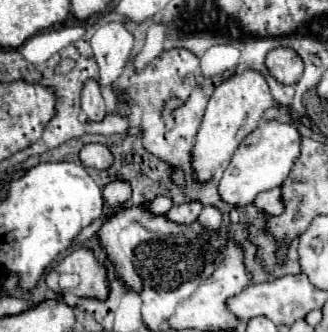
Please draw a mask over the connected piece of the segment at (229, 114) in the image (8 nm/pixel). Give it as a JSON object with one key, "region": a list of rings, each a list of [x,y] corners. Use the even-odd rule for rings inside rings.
{"region":[[[245,70],[241,74],[233,74],[231,78],[223,80],[205,110],[203,124],[197,134],[197,142],[193,148],[193,170],[199,180],[209,180],[221,174],[223,166],[231,160],[233,152],[241,144],[241,140],[255,130],[255,126],[261,122],[261,116],[267,108],[271,108],[273,96],[269,92],[269,84],[265,76],[257,70]]]}

